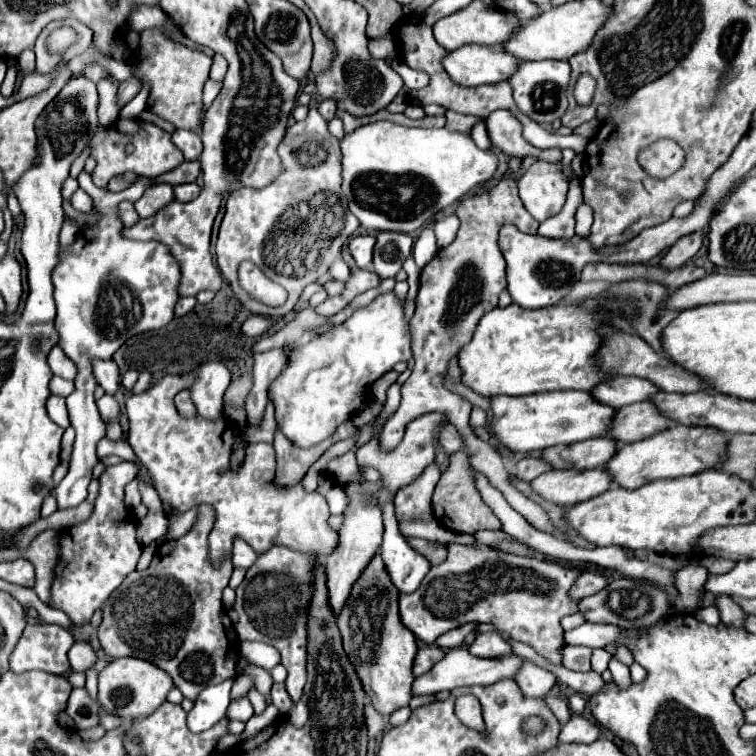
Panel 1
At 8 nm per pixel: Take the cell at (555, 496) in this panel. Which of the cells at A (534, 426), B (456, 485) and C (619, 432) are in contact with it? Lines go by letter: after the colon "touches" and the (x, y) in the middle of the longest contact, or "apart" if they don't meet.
A: apart
B: apart
C: apart

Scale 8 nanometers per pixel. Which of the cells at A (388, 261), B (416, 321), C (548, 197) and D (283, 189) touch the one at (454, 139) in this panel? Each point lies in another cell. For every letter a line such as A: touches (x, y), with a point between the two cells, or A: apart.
A: touches (394, 231)
B: touches (462, 197)
C: apart
D: touches (342, 191)

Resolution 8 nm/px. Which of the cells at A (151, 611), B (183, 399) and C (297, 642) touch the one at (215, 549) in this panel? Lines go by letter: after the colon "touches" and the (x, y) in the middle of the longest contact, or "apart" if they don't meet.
A: touches (209, 534)
B: touches (177, 408)
C: touches (289, 548)

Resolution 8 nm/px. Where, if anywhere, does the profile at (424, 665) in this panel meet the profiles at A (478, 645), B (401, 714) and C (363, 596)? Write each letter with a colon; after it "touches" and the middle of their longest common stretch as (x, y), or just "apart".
A: apart
B: apart
C: touches (412, 662)

